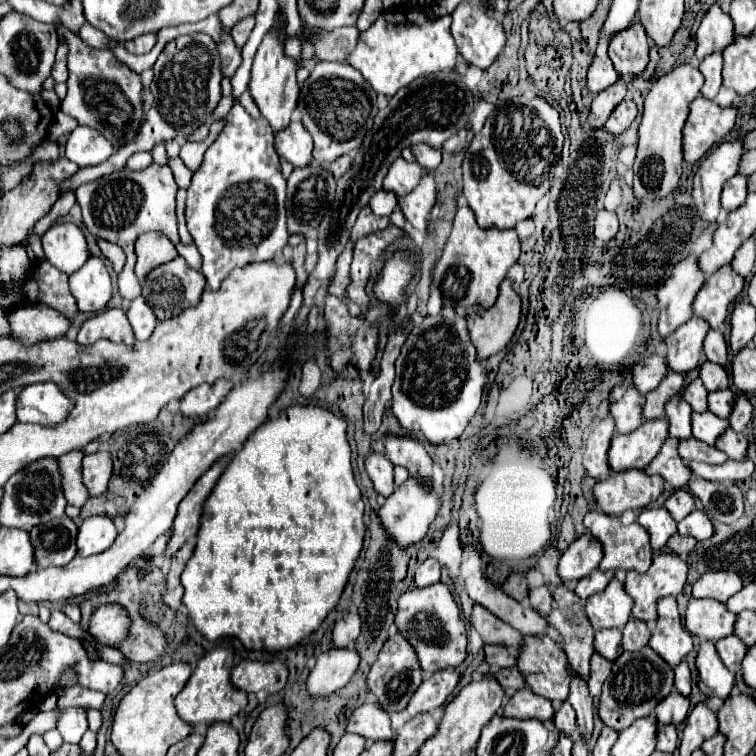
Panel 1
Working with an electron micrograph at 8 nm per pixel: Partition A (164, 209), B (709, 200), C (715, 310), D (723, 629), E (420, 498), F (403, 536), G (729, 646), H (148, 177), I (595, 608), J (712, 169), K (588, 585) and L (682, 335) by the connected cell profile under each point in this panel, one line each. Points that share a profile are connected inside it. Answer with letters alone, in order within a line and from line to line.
A H
B J
C
D
E F
G
I
K
L

